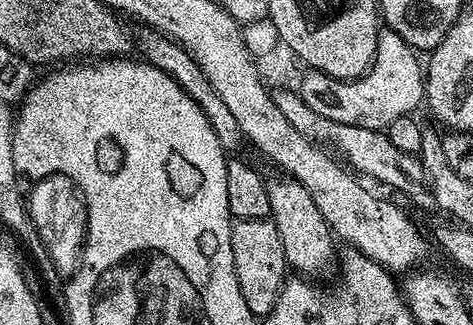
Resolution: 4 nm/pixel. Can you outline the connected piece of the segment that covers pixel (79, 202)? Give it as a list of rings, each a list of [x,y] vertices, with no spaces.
[[[51,174],[38,179],[28,192],[27,202],[31,219],[35,222],[43,247],[52,263],[62,276],[74,273],[80,264],[81,249],[84,246],[86,225],[88,223],[88,207],[77,183],[63,174]]]

